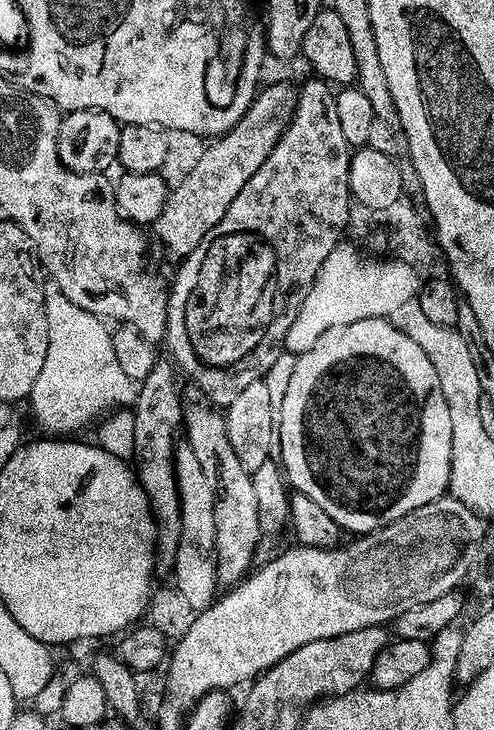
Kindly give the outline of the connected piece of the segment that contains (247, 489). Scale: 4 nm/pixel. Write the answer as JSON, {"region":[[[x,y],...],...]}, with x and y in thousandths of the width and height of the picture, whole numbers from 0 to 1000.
{"region":[[[397,553],[389,560],[383,558],[377,564],[379,589],[377,607],[389,612],[393,622],[401,622],[409,644],[417,644],[417,655],[425,655],[425,666],[433,666],[437,673],[433,721],[441,723],[439,792],[447,801],[476,803],[512,782],[510,771],[518,767],[518,755],[530,741],[522,677],[514,671],[510,648],[494,642],[490,633],[482,633],[482,622],[462,593],[460,574],[447,566],[443,570],[433,560],[413,553]]]}

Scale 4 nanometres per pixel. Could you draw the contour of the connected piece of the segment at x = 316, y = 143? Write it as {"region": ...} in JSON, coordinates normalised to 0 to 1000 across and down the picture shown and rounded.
{"region":[[[632,107],[632,111],[628,111],[626,115],[617,118],[615,123],[611,121],[605,125],[603,136],[599,138],[599,160],[591,164],[591,171],[585,173],[583,181],[571,189],[571,195],[567,195],[555,205],[555,211],[547,211],[547,216],[538,222],[538,227],[530,227],[530,233],[522,233],[522,238],[514,238],[514,244],[506,244],[506,249],[498,255],[498,260],[490,260],[490,266],[482,266],[482,271],[474,277],[474,282],[466,282],[466,288],[457,293],[457,299],[449,299],[449,304],[445,305],[445,308],[441,308],[439,312],[429,316],[427,321],[419,323],[419,326],[413,327],[413,330],[409,332],[409,337],[401,337],[401,342],[393,342],[393,348],[385,348],[381,352],[377,352],[370,360],[366,360],[372,363],[366,364],[364,374],[360,374],[356,378],[352,392],[346,390],[344,395],[344,410],[340,414],[340,449],[381,449],[377,447],[377,430],[381,429],[381,426],[372,423],[372,408],[377,408],[377,389],[389,389],[389,386],[393,386],[397,381],[409,381],[409,370],[413,370],[413,386],[421,386],[423,392],[429,384],[437,384],[437,378],[445,378],[445,373],[462,373],[462,378],[453,378],[453,384],[462,384],[462,389],[470,389],[470,384],[478,384],[478,389],[486,389],[486,384],[494,384],[494,389],[486,389],[486,400],[478,400],[478,416],[486,416],[486,422],[494,422],[494,419],[498,419],[494,414],[498,414],[498,408],[502,408],[502,405],[510,405],[510,408],[514,408],[514,414],[530,411],[530,386],[555,386],[555,389],[563,389],[563,392],[575,392],[575,396],[585,401],[593,400],[597,408],[607,414],[613,414],[615,411],[634,405],[634,395],[638,392],[640,382],[646,378],[646,373],[656,364],[660,364],[660,356],[668,352],[668,348],[674,348],[676,342],[686,338],[692,334],[692,330],[698,327],[698,325],[694,323],[700,323],[700,319],[704,318],[704,305],[709,304],[709,288],[713,279],[717,278],[713,256],[709,255],[709,233],[713,232],[713,216],[717,208],[715,204],[704,201],[704,196],[700,195],[700,182],[692,179],[692,171],[688,163],[684,162],[684,140],[680,138],[680,133],[682,127],[674,125],[674,122],[666,119],[666,116],[658,114],[658,111],[646,107]]]}

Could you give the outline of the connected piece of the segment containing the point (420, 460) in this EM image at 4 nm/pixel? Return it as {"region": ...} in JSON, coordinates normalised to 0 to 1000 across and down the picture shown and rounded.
{"region":[[[791,437],[733,440],[668,452],[644,464],[636,479],[603,492],[579,548],[563,563],[563,625],[585,664],[599,674],[619,677],[619,682],[652,693],[698,730],[765,729],[771,723],[804,718],[850,696],[864,696],[870,688],[893,684],[909,673],[915,647],[911,556],[903,540],[895,540],[895,523],[887,523],[887,507],[879,507],[879,496],[870,496],[862,479],[854,479],[846,468],[822,463],[822,458],[814,458],[814,452],[806,452]]]}

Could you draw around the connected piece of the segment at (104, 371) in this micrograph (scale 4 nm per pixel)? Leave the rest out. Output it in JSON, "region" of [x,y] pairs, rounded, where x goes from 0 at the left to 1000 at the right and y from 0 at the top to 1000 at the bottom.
{"region":[[[119,397],[95,401],[89,412],[97,432],[101,452],[101,479],[93,485],[93,501],[85,501],[85,512],[77,512],[77,523],[69,523],[69,534],[61,544],[65,570],[91,586],[97,595],[162,595],[168,586],[233,566],[273,555],[279,532],[269,521],[255,518],[255,507],[239,497],[239,485],[231,485],[229,456],[209,437],[140,414]]]}

